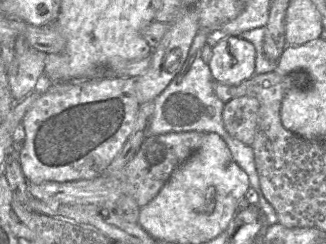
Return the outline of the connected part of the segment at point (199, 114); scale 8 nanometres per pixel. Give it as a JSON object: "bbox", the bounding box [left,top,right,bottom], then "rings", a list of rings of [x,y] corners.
{"bbox":[148,31,263,193],"rings":[[[199,31],[192,42],[182,69],[154,101],[155,109],[148,129],[148,135],[188,131],[218,134],[227,144],[235,162],[248,175],[251,188],[259,193],[263,193],[256,170],[253,148],[251,145],[233,138],[227,132],[223,122],[225,103],[217,97],[214,91],[214,79],[209,65],[202,59],[201,52],[201,31]]]}

